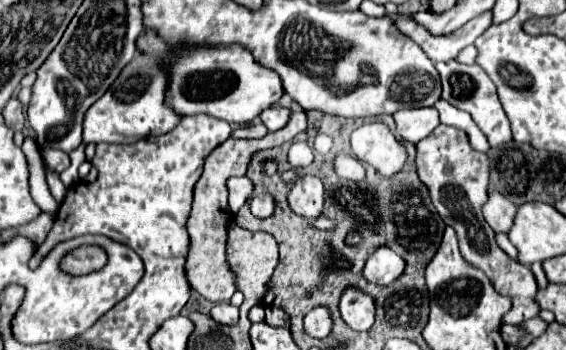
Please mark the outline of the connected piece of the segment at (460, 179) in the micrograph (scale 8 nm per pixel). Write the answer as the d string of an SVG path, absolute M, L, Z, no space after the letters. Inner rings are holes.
M440 124L430 136L422 138L416 144L416 168L420 180L426 184L432 204L436 206L440 218L452 226L458 234L460 252L466 258L466 262L474 264L476 268L482 268L486 276L490 276L494 288L502 296L512 298L512 312L508 312L502 318L502 324L518 324L522 320L534 318L538 314L538 306L534 304L534 294L538 290L534 274L528 266L508 258L494 240L494 230L488 228L482 206L488 200L488 160L486 154L476 152L468 136L462 130L450 128Z

